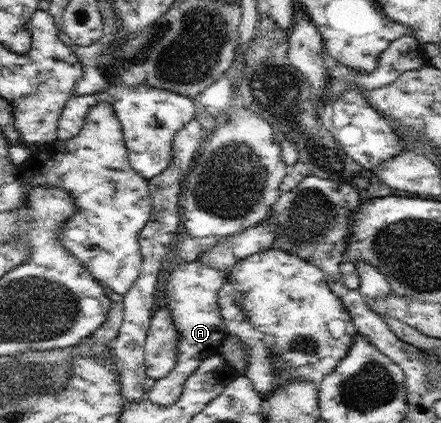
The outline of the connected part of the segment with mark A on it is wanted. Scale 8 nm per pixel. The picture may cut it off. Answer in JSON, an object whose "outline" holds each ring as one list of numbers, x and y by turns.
{"outline":[[177,262,177,268,170,271,166,281,167,309,171,313,173,324,180,336,175,368,164,378,157,380,151,389,146,391,145,398,155,404,170,405,182,393,187,378,199,368,202,360,222,352,224,340,229,335,219,309,219,291,227,281,227,274,199,262]]}

